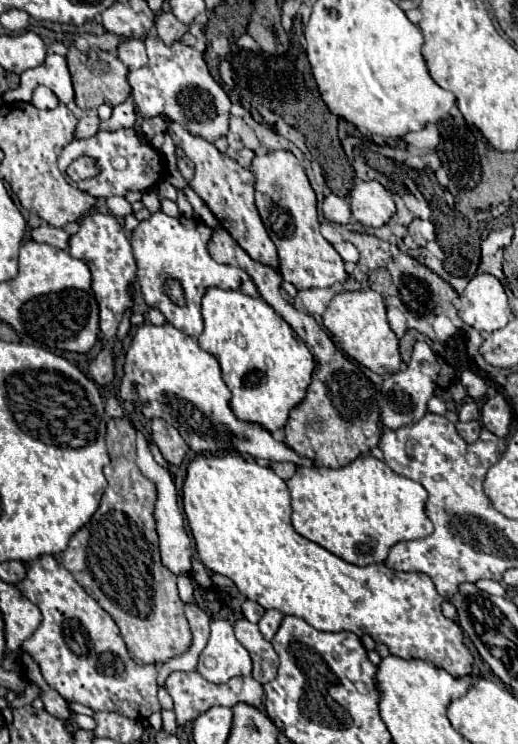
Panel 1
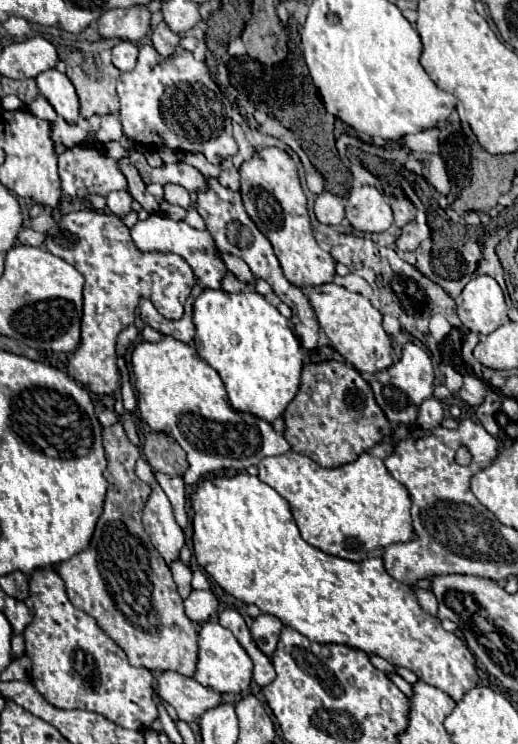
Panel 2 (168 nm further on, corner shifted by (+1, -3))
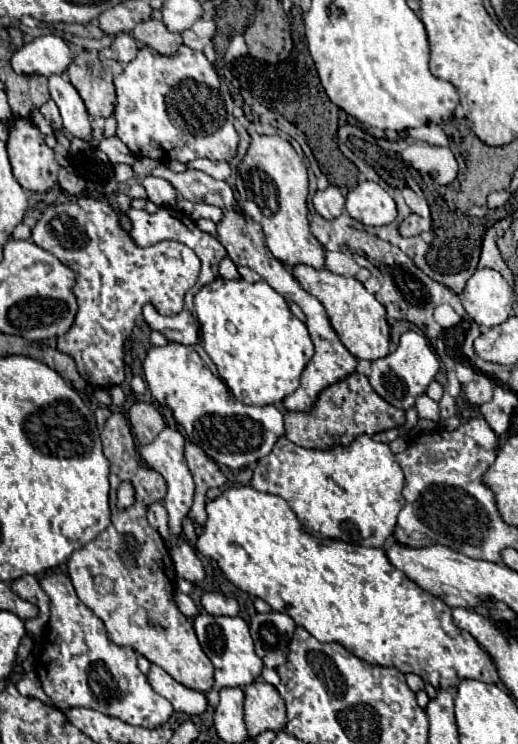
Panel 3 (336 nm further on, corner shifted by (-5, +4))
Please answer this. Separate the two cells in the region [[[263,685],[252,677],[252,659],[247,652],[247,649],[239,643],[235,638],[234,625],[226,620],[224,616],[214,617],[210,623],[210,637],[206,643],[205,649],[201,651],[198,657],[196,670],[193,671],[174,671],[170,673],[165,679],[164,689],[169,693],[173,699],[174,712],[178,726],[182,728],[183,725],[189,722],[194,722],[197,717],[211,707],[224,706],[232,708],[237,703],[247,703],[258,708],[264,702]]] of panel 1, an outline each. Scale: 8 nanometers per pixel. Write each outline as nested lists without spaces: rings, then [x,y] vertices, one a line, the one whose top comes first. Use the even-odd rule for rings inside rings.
[[[224,616],[210,623],[210,637],[198,657],[196,671],[210,683],[226,683],[233,677],[252,676],[252,659],[235,638],[234,625]]]
[[[196,670],[188,672],[174,671],[174,673],[170,673],[167,676],[164,684],[164,689],[173,699],[174,712],[180,728],[187,721],[194,722],[199,715],[205,713],[211,707],[224,706],[232,708],[237,703],[247,703],[247,705],[253,705],[253,707],[258,708],[264,702],[263,687],[252,676],[233,677],[233,679],[229,679],[226,683],[221,684],[210,683]]]

